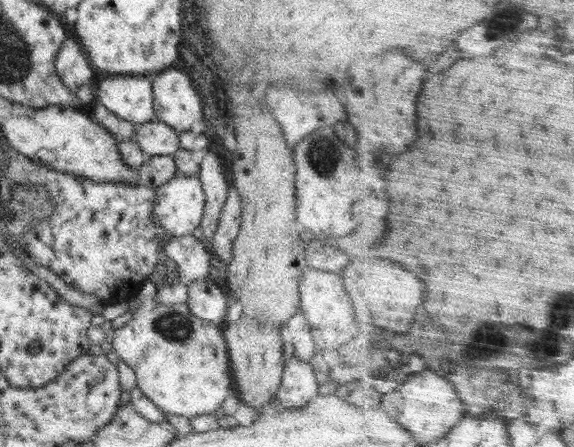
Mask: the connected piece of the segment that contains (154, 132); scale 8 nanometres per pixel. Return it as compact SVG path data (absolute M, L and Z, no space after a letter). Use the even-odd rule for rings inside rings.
M152 119L148 123L134 125L133 141L148 157L174 156L181 149L179 133L162 120Z

